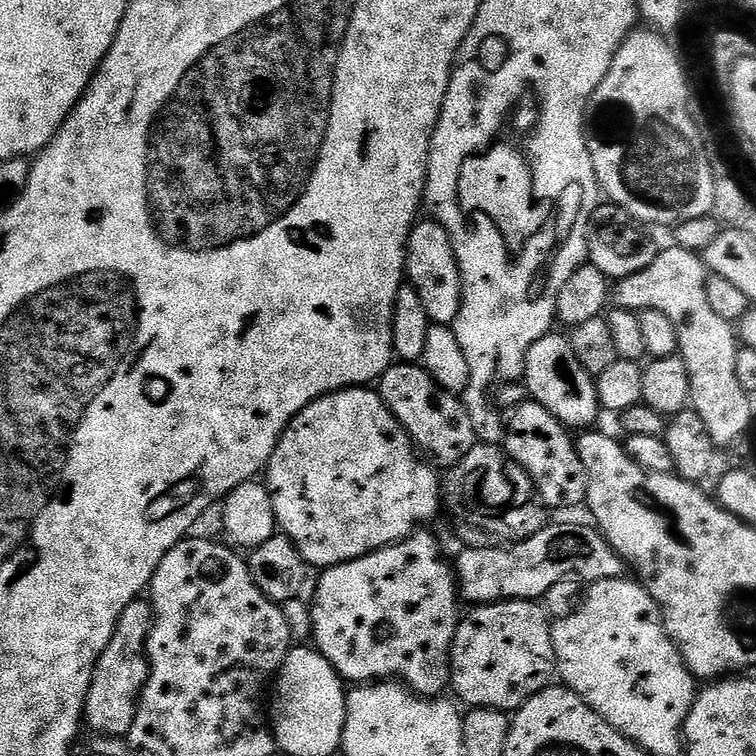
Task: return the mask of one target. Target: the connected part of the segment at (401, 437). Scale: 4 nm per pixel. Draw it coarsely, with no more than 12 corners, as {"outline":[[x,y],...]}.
{"outline":[[368,386],[305,406],[268,463],[305,564],[389,548],[442,480]]}

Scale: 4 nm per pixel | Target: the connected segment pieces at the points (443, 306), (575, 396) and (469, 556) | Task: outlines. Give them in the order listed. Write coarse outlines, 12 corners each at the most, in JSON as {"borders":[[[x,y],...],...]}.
{"borders":[[[412,225],[406,280],[432,324],[452,326],[464,297],[450,234]],[[567,335],[529,346],[522,384],[569,430],[602,416]],[[552,524],[454,560],[472,606],[621,579],[600,529]]]}

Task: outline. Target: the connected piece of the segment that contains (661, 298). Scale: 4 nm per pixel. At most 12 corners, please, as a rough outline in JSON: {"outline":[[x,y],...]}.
{"outline":[[669,246],[617,279],[614,304],[676,324],[691,411],[717,449],[743,441],[753,397],[738,332],[706,298],[699,255]]}

